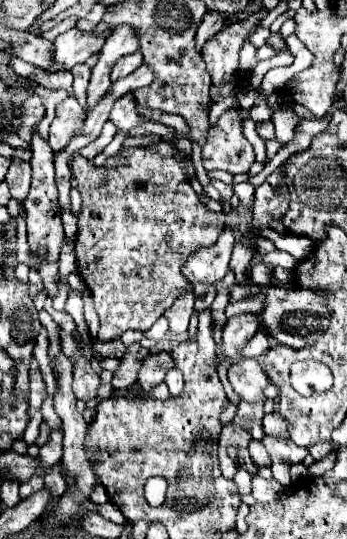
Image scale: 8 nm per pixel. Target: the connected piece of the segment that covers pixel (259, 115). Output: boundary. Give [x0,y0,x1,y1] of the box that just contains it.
[249,89,273,121]

